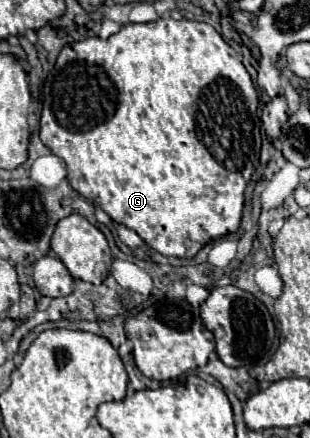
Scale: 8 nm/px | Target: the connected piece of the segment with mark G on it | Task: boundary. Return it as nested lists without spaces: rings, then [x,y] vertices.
[[[159,18],[147,24],[125,24],[117,34],[103,40],[99,36],[85,38],[65,46],[57,58],[55,68],[49,72],[43,86],[43,114],[41,114],[41,142],[67,164],[69,184],[91,204],[103,208],[117,224],[135,230],[153,250],[163,256],[193,258],[207,242],[227,236],[239,228],[243,210],[245,186],[259,164],[261,150],[261,120],[257,116],[259,96],[249,72],[245,70],[239,54],[219,36],[219,32],[205,22]]]

